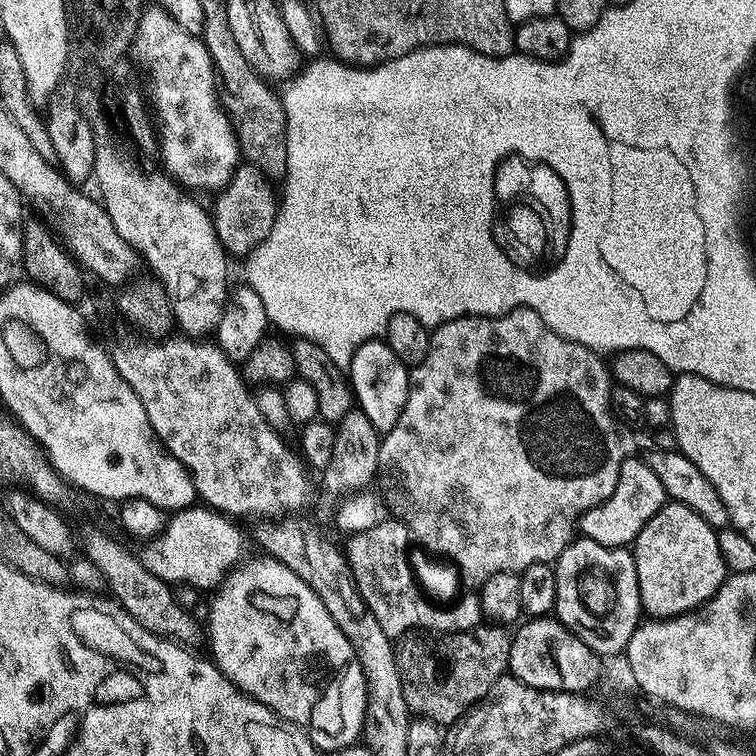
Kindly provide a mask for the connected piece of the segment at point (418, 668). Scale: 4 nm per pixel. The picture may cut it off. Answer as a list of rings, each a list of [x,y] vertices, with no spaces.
[[[481,626],[471,628],[468,632],[413,630],[399,637],[396,661],[402,678],[402,694],[406,698],[409,713],[421,720],[433,720],[435,724],[451,726],[469,708],[480,703],[490,686],[494,686],[494,682],[498,682],[498,678],[508,672],[512,636],[504,632],[507,631],[500,626]]]

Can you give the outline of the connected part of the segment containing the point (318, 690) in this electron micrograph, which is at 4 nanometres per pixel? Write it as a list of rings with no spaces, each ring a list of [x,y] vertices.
[[[260,554],[257,560],[246,560],[234,567],[224,577],[223,584],[215,589],[213,596],[216,597],[212,600],[208,620],[206,618],[206,644],[207,647],[212,647],[211,659],[216,667],[222,670],[222,674],[226,674],[226,678],[230,678],[230,682],[239,686],[243,695],[251,698],[275,716],[282,717],[287,723],[295,724],[297,728],[303,728],[315,748],[321,748],[325,754],[335,754],[339,748],[353,747],[361,739],[364,731],[364,715],[368,705],[366,678],[362,674],[362,666],[358,662],[354,646],[350,646],[346,634],[342,634],[342,630],[338,630],[338,622],[334,622],[334,618],[330,618],[330,610],[326,610],[326,606],[322,606],[322,598],[318,598],[318,594],[314,594],[314,590],[310,590],[310,586],[306,582],[302,582],[302,578],[298,578],[298,574],[294,574],[294,570],[290,570],[281,560],[276,560],[267,554]]]

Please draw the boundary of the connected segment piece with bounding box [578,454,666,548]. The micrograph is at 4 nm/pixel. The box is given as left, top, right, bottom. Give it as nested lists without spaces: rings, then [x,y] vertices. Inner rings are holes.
[[[639,455],[627,456],[622,462],[622,470],[618,474],[618,486],[614,486],[614,494],[606,498],[598,506],[594,506],[581,518],[578,525],[583,539],[593,540],[607,548],[622,548],[631,545],[638,538],[642,526],[662,510],[666,502],[662,482],[654,470]]]

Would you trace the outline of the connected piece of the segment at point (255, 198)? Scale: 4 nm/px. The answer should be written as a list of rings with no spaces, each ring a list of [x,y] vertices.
[[[244,162],[237,167],[227,186],[219,189],[215,197],[214,223],[229,257],[247,257],[264,241],[266,234],[270,234],[270,226],[278,215],[278,192],[272,188],[275,188],[273,181],[260,172],[258,166]]]

